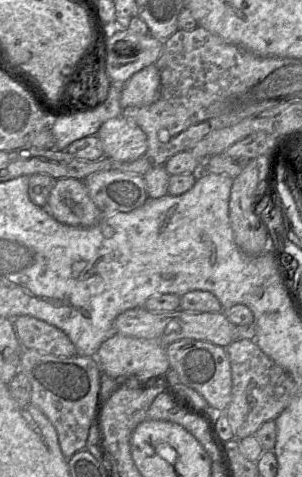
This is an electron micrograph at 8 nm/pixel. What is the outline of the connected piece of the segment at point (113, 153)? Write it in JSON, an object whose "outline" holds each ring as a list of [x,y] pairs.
{"outline":[[[120,115],[105,121],[97,132],[104,157],[128,162],[141,157],[147,150],[145,132],[132,120]]]}

